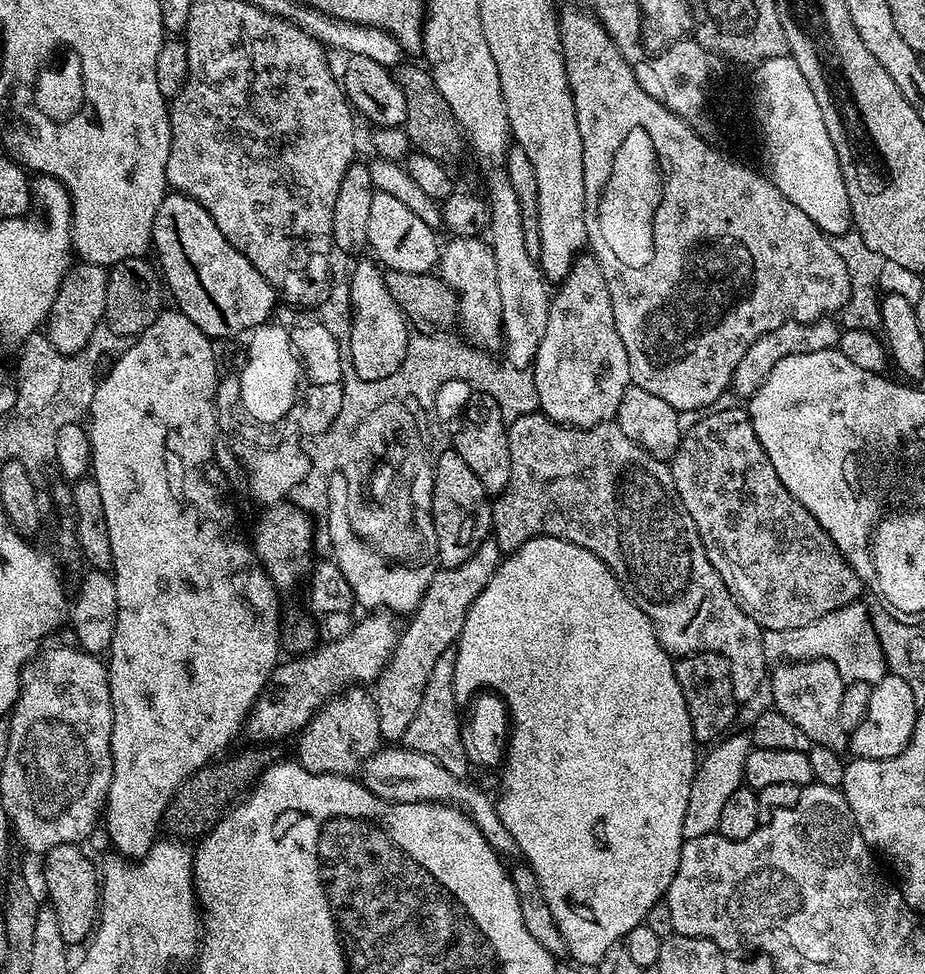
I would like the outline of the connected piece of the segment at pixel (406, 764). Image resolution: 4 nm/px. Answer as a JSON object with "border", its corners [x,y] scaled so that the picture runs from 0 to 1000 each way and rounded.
{"border":[[[412,766],[394,781],[387,797],[394,808],[416,821],[434,821],[443,825],[492,823],[510,839],[521,860],[525,860],[525,864],[542,880],[549,881],[552,875],[559,874],[556,860],[551,860],[551,852],[547,852],[547,848],[543,848],[543,840],[538,840],[535,820],[531,816],[528,818],[521,810],[505,805],[507,802],[503,798],[486,795],[482,786],[478,786],[461,774],[436,766]]]}

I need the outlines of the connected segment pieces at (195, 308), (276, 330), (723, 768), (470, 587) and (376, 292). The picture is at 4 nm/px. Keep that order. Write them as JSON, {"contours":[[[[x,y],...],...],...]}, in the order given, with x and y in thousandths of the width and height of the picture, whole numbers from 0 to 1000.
{"contours":[[[[168,218],[164,233],[164,253],[171,261],[173,279],[178,293],[190,310],[189,315],[201,322],[203,326],[226,347],[244,349],[251,347],[251,337],[242,333],[242,341],[238,341],[238,312],[229,308],[229,300],[221,296],[221,287],[216,287],[216,279],[212,279],[212,271],[208,271],[208,263],[203,263],[203,255],[199,255],[199,246],[195,246],[195,234],[190,234],[190,226],[186,226],[186,218]]],[[[297,331],[281,333],[269,344],[268,366],[257,385],[259,414],[264,423],[278,428],[288,437],[304,434],[321,416],[322,394],[326,391],[324,371],[316,357],[315,340]]],[[[786,755],[762,777],[754,783],[751,798],[748,800],[746,821],[743,823],[742,839],[738,840],[738,858],[741,862],[771,857],[774,854],[777,837],[781,836],[782,825],[794,815],[794,811],[803,806],[806,778],[813,765],[812,755]]],[[[529,552],[518,559],[517,565],[499,581],[472,584],[456,618],[444,629],[444,638],[438,649],[436,646],[429,654],[428,665],[404,704],[410,752],[416,761],[428,762],[436,759],[439,747],[443,745],[443,740],[456,721],[462,697],[465,696],[475,672],[496,657],[508,622],[541,582],[542,574],[543,568],[536,554]]],[[[401,266],[398,267],[391,268],[382,277],[381,284],[374,292],[374,299],[378,302],[378,336],[374,341],[374,366],[381,370],[387,388],[412,390],[422,388],[426,380],[437,377],[442,361],[440,351],[443,348],[443,334],[437,328],[430,310],[422,306],[422,298],[417,298],[415,279]]]]}

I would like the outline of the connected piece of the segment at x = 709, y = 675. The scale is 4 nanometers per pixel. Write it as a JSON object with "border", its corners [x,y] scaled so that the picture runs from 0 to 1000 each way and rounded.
{"border":[[[772,669],[748,670],[745,674],[734,675],[729,685],[733,704],[737,708],[737,717],[742,717],[742,729],[746,733],[748,755],[757,762],[777,761],[791,747],[789,745],[795,741],[796,729],[798,729],[786,676]]]}

